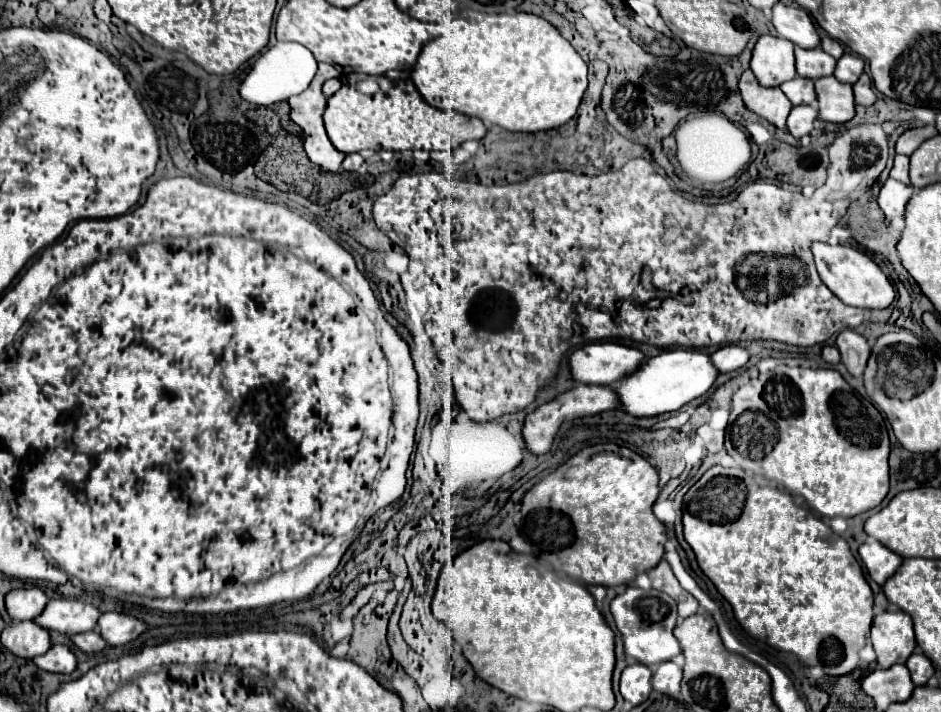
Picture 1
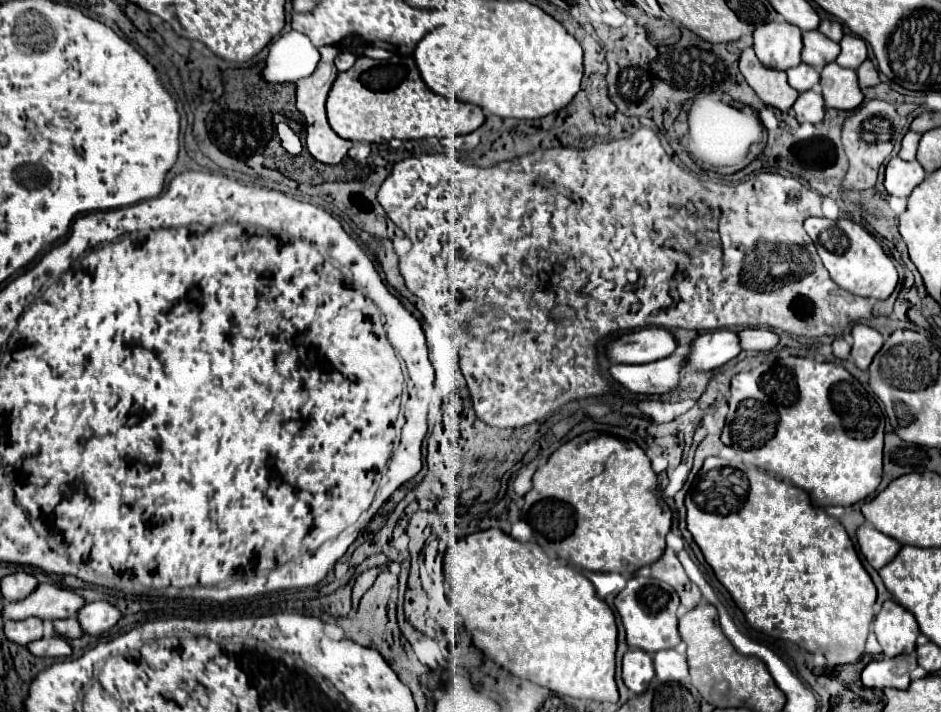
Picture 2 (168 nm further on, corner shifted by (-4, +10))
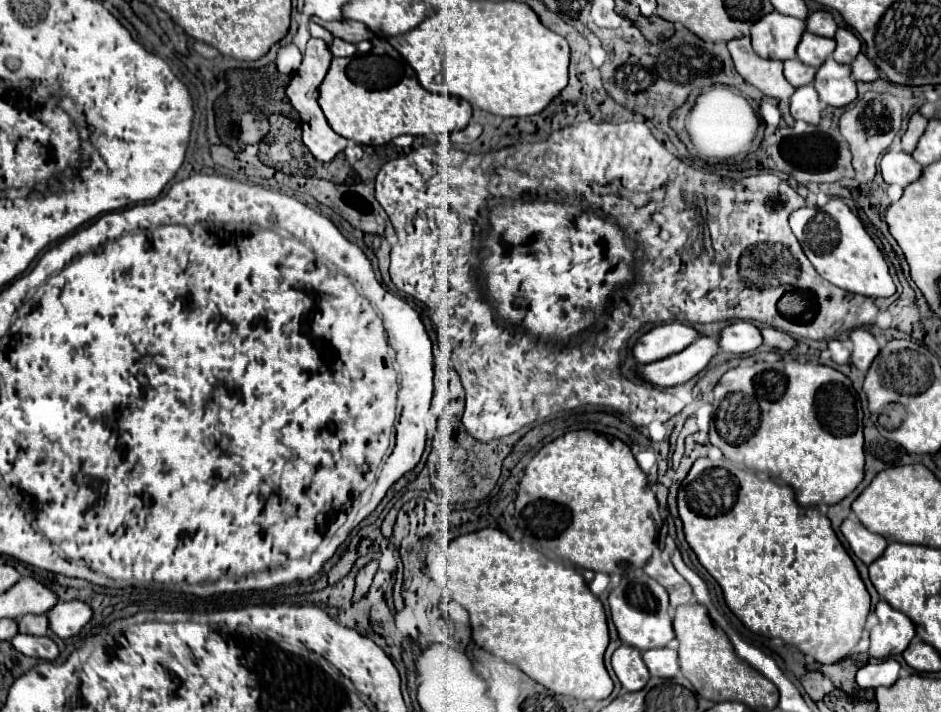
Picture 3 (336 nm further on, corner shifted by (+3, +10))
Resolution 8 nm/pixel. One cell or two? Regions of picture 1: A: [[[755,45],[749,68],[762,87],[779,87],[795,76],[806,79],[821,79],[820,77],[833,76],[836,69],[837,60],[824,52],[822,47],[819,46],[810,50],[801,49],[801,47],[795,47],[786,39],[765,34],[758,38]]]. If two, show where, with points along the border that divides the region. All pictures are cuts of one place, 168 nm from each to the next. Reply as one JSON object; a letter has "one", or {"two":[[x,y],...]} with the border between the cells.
{"A":{"two":[[795,47],[794,66],[797,75]]}}

